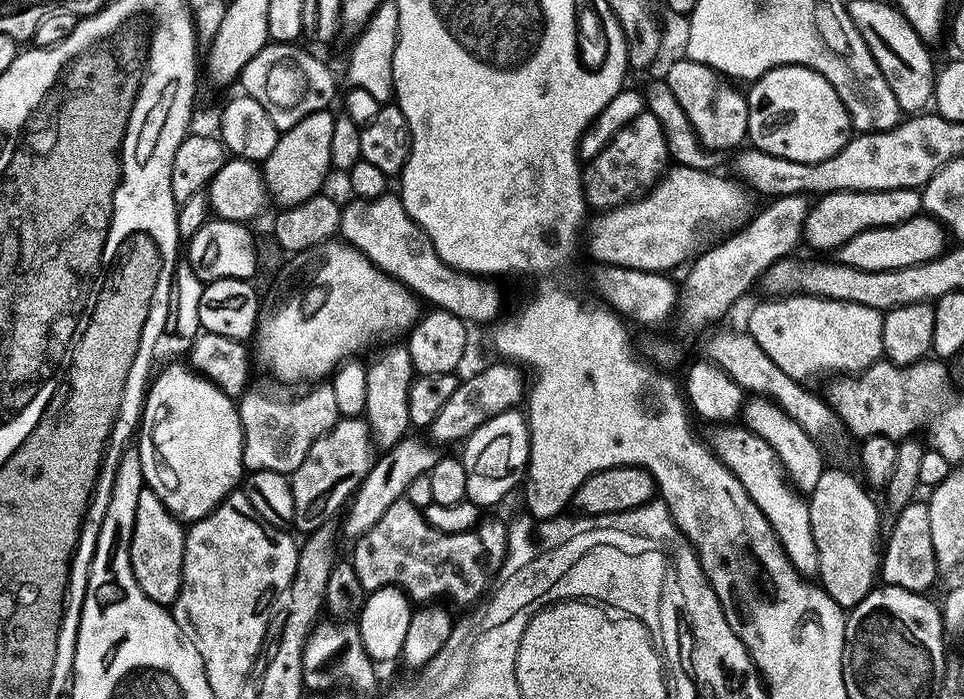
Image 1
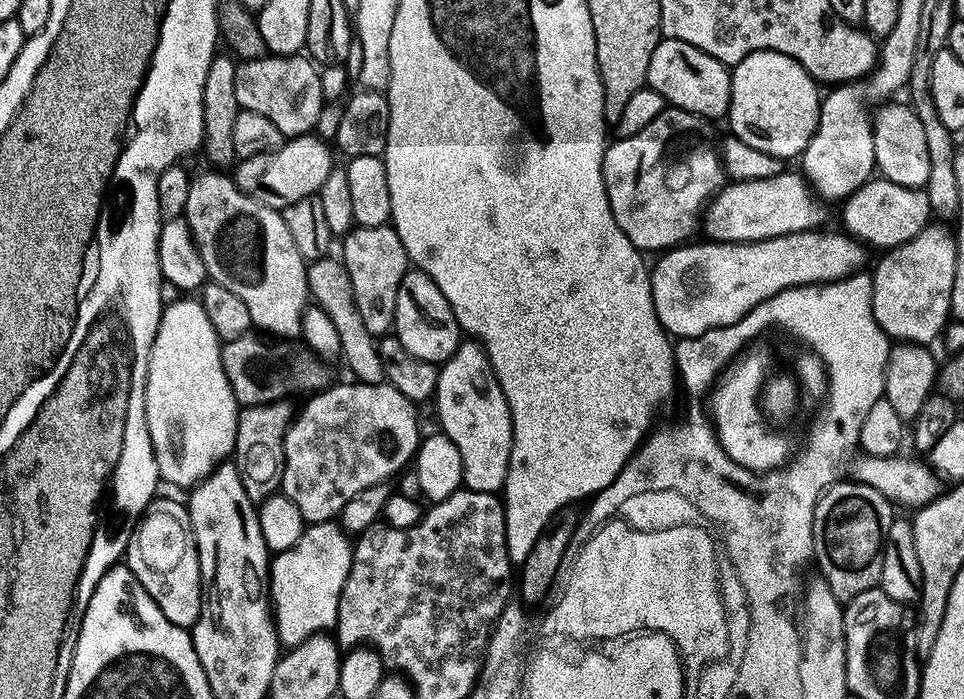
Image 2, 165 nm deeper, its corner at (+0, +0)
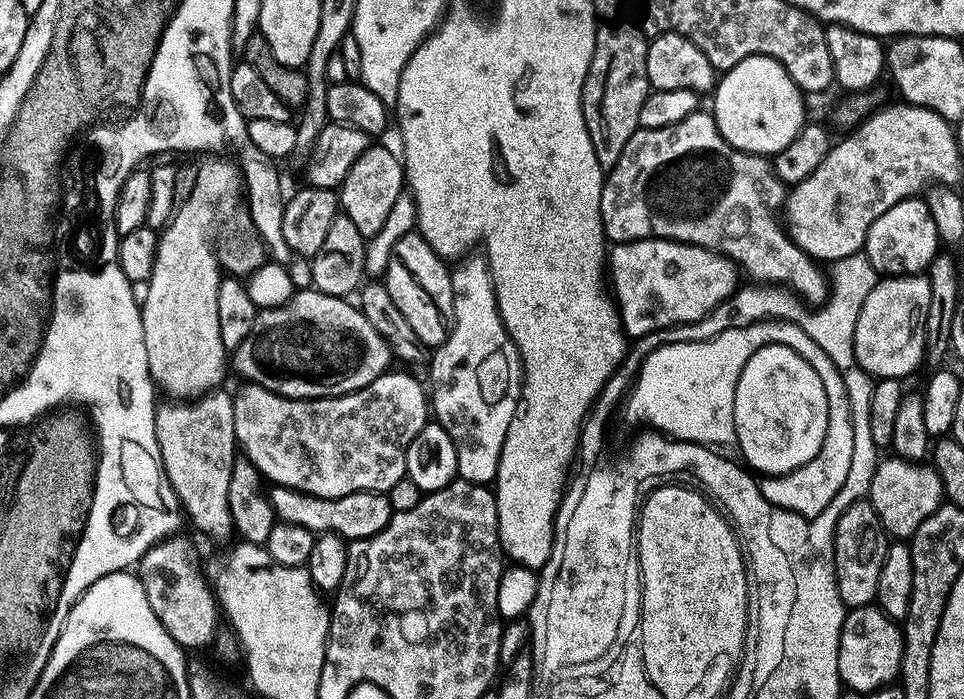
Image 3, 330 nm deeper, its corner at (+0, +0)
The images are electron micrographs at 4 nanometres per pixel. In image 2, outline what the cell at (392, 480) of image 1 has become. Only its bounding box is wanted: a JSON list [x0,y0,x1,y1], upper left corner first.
[270,522,353,646]

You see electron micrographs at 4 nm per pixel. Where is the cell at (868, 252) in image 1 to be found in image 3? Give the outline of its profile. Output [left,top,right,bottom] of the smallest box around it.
[606,240,738,337]

